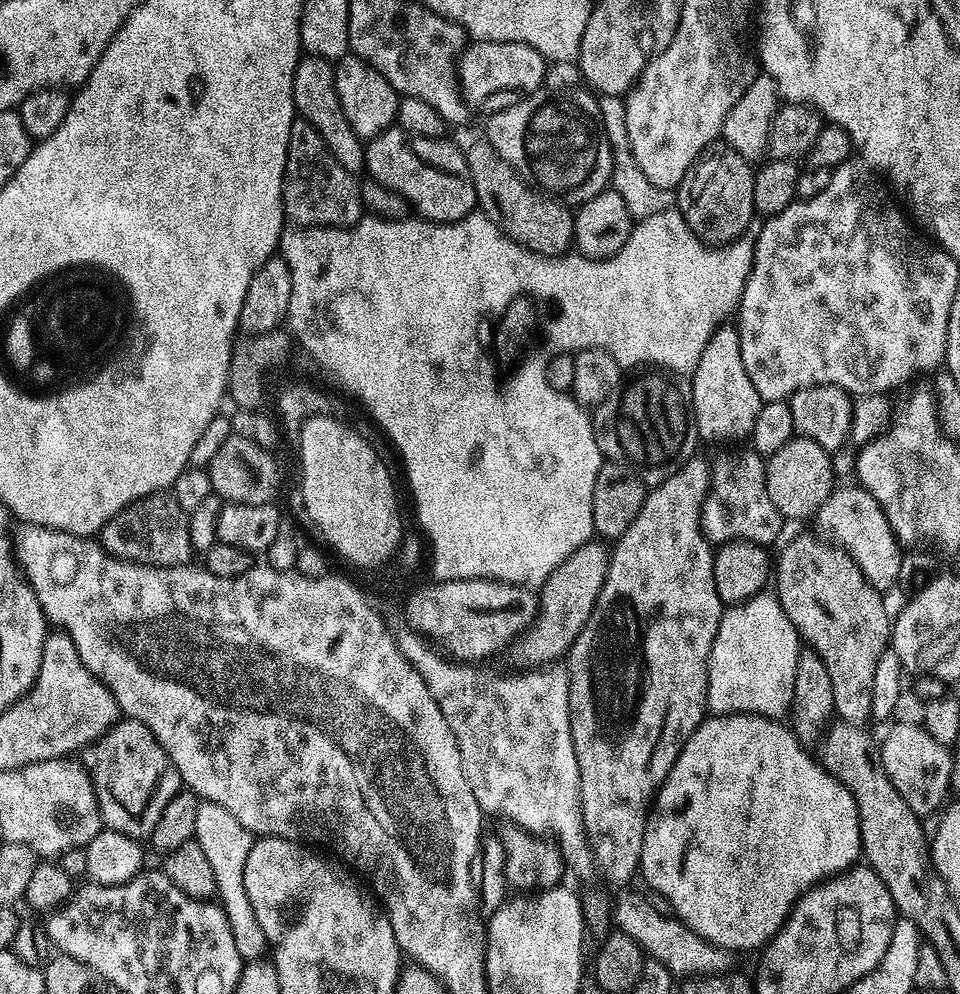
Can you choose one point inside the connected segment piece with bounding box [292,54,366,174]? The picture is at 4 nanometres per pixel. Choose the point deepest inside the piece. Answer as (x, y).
(315, 97)

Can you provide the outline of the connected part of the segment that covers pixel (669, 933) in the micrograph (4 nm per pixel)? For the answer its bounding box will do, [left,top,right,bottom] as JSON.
[612,892,733,978]

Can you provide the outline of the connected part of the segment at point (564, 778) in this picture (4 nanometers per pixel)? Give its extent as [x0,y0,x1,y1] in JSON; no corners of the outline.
[395,627,594,876]

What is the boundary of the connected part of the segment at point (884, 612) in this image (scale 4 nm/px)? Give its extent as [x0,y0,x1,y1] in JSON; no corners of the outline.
[774,535,890,726]

